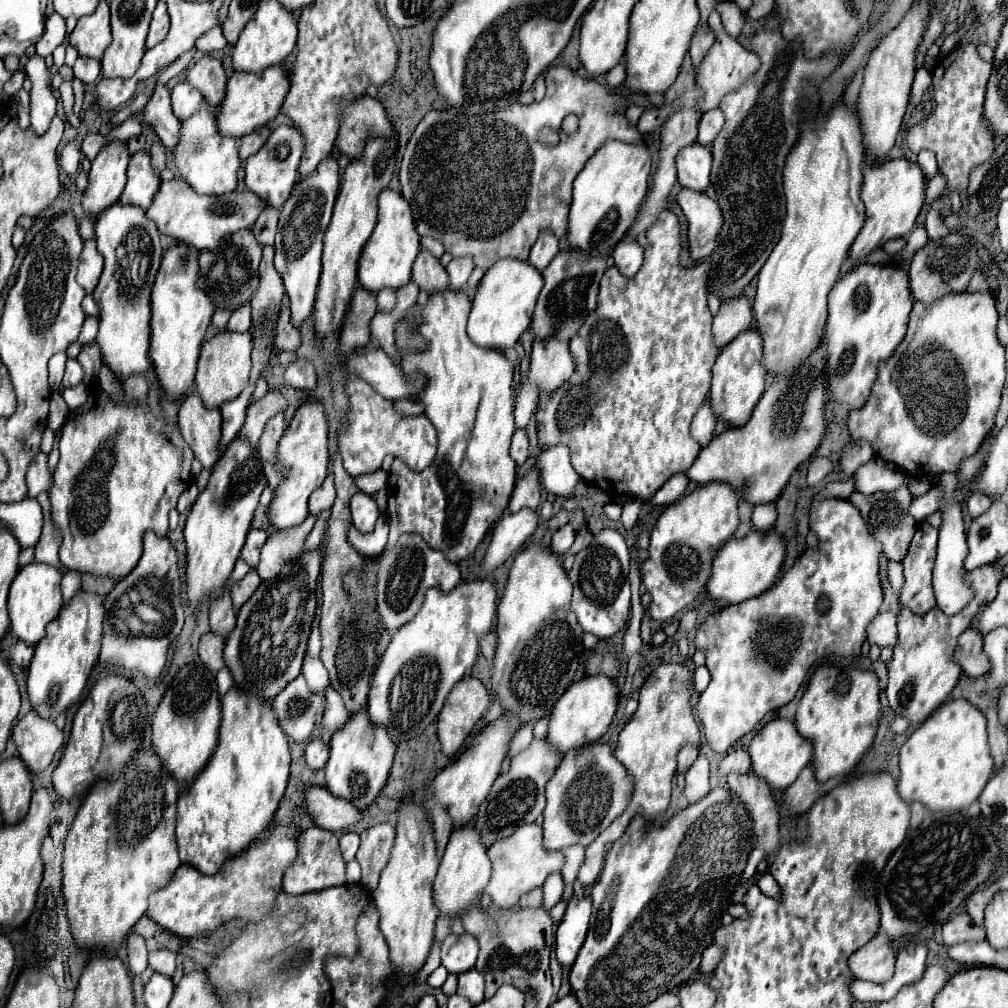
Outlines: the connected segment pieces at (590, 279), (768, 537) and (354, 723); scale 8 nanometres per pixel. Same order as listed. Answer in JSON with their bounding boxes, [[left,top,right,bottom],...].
[[532,251,606,341],[706,529,786,603],[324,711,396,811]]

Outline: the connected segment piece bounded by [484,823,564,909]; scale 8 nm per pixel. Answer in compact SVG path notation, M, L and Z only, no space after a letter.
M538 823L520 825L506 839L498 839L492 847L488 847L488 857L492 861L492 879L484 893L492 897L492 903L498 907L514 907L522 895L530 893L536 887L542 887L550 873L562 871L564 855L560 851L546 851L542 845L542 827Z

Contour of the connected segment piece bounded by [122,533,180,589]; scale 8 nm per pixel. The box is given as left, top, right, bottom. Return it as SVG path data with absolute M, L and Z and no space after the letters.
M154 533L144 535L144 553L134 567L134 571L122 581L124 585L134 585L138 579L144 577L168 577L168 583L178 589L180 575L176 565L176 551L166 537L156 537Z

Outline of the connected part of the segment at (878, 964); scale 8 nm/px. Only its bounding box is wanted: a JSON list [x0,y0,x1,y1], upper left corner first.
[850,933,896,983]

